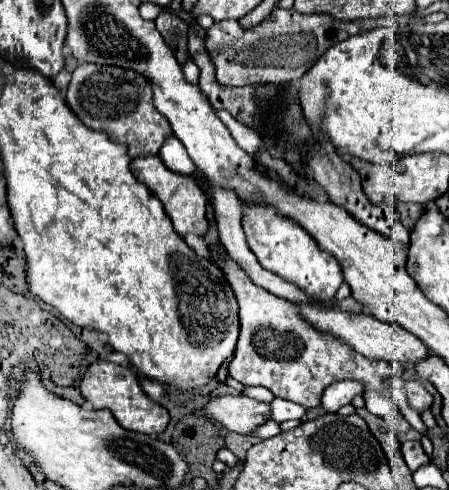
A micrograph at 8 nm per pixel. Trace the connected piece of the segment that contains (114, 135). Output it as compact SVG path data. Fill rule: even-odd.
M80 64L72 72L70 86L64 96L68 108L92 130L102 130L112 142L128 146L128 156L158 154L164 138L172 134L168 120L154 108L152 90L148 80L134 70L122 70L116 66Z

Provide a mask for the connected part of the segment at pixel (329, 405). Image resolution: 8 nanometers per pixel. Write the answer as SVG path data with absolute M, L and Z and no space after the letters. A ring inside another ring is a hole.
M344 380L344 382L334 382L330 384L324 394L322 394L322 406L328 412L338 412L344 404L350 404L354 396L364 392L364 384L354 382L354 380Z

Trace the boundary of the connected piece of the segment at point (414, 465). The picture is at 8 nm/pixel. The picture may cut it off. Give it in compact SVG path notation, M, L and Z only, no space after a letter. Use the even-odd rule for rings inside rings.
M404 442L402 444L402 452L404 452L404 460L406 460L406 464L408 464L408 468L412 472L416 472L420 466L424 466L424 464L430 462L430 458L422 450L420 442Z

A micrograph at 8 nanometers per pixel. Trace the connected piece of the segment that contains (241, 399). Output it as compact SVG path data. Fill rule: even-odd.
M218 396L204 406L204 414L236 434L252 434L270 420L270 404L250 396Z

